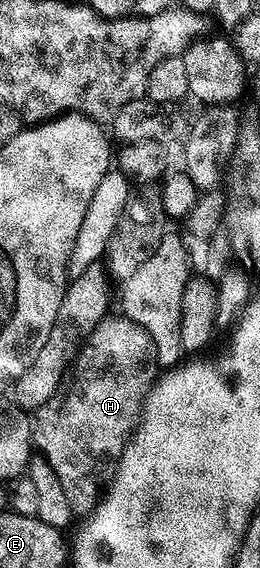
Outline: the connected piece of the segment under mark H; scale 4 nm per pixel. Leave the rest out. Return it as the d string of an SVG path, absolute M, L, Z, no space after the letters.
M123 314L113 315L106 315L99 326L91 330L77 351L77 356L71 361L59 390L55 390L55 394L51 394L43 406L36 408L32 421L33 443L59 474L63 494L67 494L67 502L71 502L71 510L77 518L88 516L97 507L97 501L101 499L103 489L117 467L117 459L123 454L125 443L137 427L137 417L141 414L147 394L153 389L159 375L157 351L153 349L147 330Z

